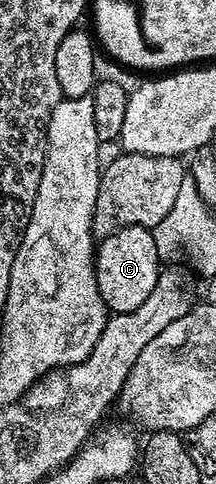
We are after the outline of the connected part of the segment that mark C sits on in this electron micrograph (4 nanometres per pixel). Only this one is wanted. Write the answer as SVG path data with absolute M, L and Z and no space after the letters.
M129 226L98 241L95 254L95 277L101 298L112 313L132 312L153 294L161 271L161 257L157 252L154 234L150 228Z

